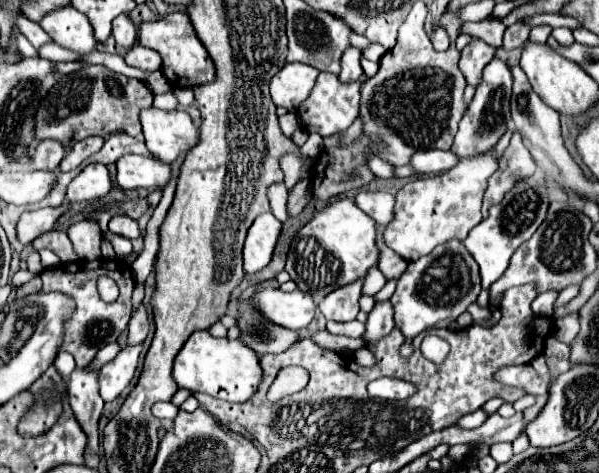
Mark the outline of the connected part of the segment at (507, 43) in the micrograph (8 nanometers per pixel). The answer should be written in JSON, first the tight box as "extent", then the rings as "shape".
{"extent":[503,24,529,50],"shape":[[[513,24],[505,30],[503,36],[503,48],[505,50],[515,49],[520,43],[525,43],[529,39],[529,26],[527,24]]]}

